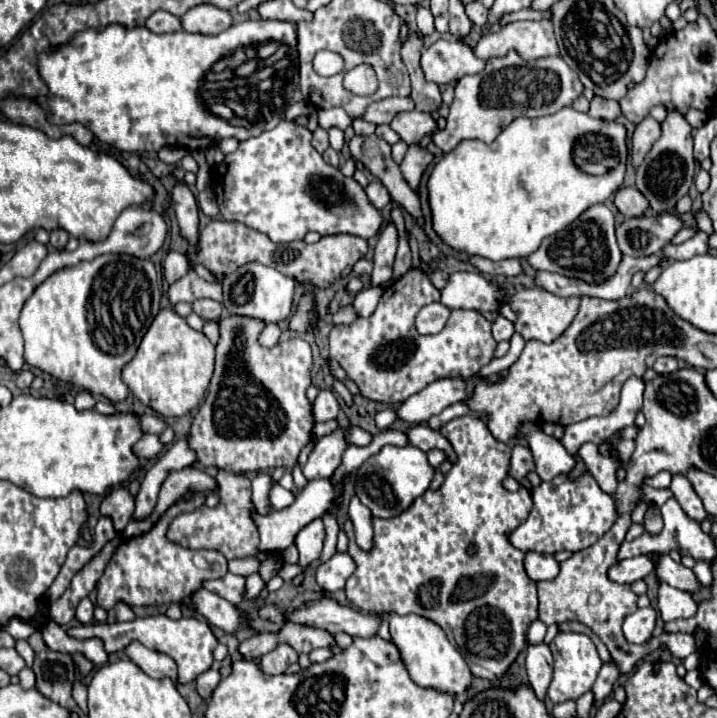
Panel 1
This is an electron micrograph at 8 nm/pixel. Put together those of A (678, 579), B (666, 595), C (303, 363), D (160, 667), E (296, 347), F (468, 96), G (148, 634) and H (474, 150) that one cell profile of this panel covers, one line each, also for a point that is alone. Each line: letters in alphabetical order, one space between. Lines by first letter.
A
B
C E
D
F
G
H

